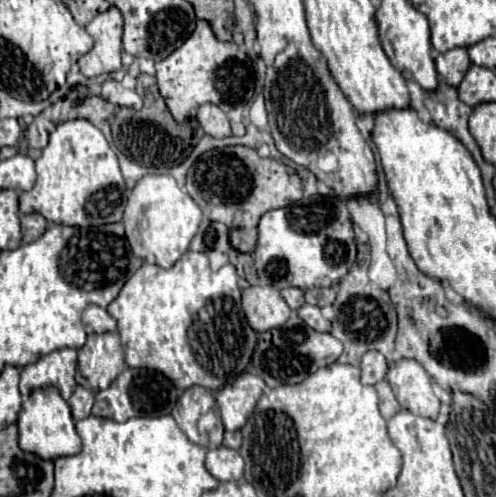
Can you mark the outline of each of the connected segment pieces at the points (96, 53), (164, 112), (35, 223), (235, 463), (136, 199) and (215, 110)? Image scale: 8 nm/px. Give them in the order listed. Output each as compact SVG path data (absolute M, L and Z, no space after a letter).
M116 7L96 15L86 25L86 31L94 37L94 47L78 61L78 67L86 77L98 77L122 67L122 25L122 13Z
M138 75L138 85L136 91L144 97L144 107L140 111L130 109L130 107L118 107L114 119L110 121L112 125L112 137L114 145L134 163L144 165L144 167L174 167L180 165L190 151L196 145L196 117L188 117L184 123L176 123L174 117L170 115L162 95L158 93L156 77L150 75Z
M30 213L30 215L20 215L20 221L22 221L22 235L24 235L24 243L30 243L34 239L38 239L46 227L48 227L48 221L38 215L38 213Z
M218 447L218 449L208 451L206 469L218 481L238 481L242 477L242 473L244 473L244 459L234 449Z
M170 175L142 177L128 197L128 205L122 219L126 227L126 239L134 255L144 259L146 263L154 263L164 269L172 267L188 251L190 241L200 227L200 221L200 207L184 189L176 185L176 179Z
M206 103L198 109L198 123L204 129L204 133L208 133L214 139L224 139L232 135L226 113L212 103Z

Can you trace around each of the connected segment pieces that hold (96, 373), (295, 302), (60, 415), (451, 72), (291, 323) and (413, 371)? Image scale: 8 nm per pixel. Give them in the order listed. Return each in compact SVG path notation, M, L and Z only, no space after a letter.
M106 333L106 335L88 335L86 345L78 351L78 371L82 375L80 385L92 389L92 391L100 391L106 389L116 377L118 373L126 367L124 363L124 347L120 343L118 333Z
M286 287L280 293L282 293L282 297L284 297L284 301L288 303L290 309L298 309L298 307L304 305L304 291L302 289L298 289L298 287Z
M40 387L30 393L30 397L22 403L18 415L18 443L24 451L36 453L38 457L52 461L62 455L76 455L82 449L82 441L74 429L74 419L70 413L70 405L62 399L56 387Z
M462 47L440 53L434 61L436 61L436 69L438 69L440 77L446 83L450 83L452 87L458 87L460 81L464 79L464 63L466 63L466 71L472 65L472 61L468 57L468 51L464 51Z
M292 313L282 327L258 335L258 345L252 355L252 369L266 381L268 387L280 387L286 383L292 385L304 381L316 369L334 363L342 355L342 349L342 343L338 343L338 339L330 333L318 333L312 327L306 327L306 323Z
M402 359L398 363L392 363L390 371L386 375L386 381L390 383L390 387L392 387L398 403L404 409L408 409L414 415L422 415L422 417L428 417L432 421L438 421L446 429L452 410L451 393L450 391L446 391L446 389L442 389L436 383L436 379L428 375L428 371L418 361L414 361L414 359Z

